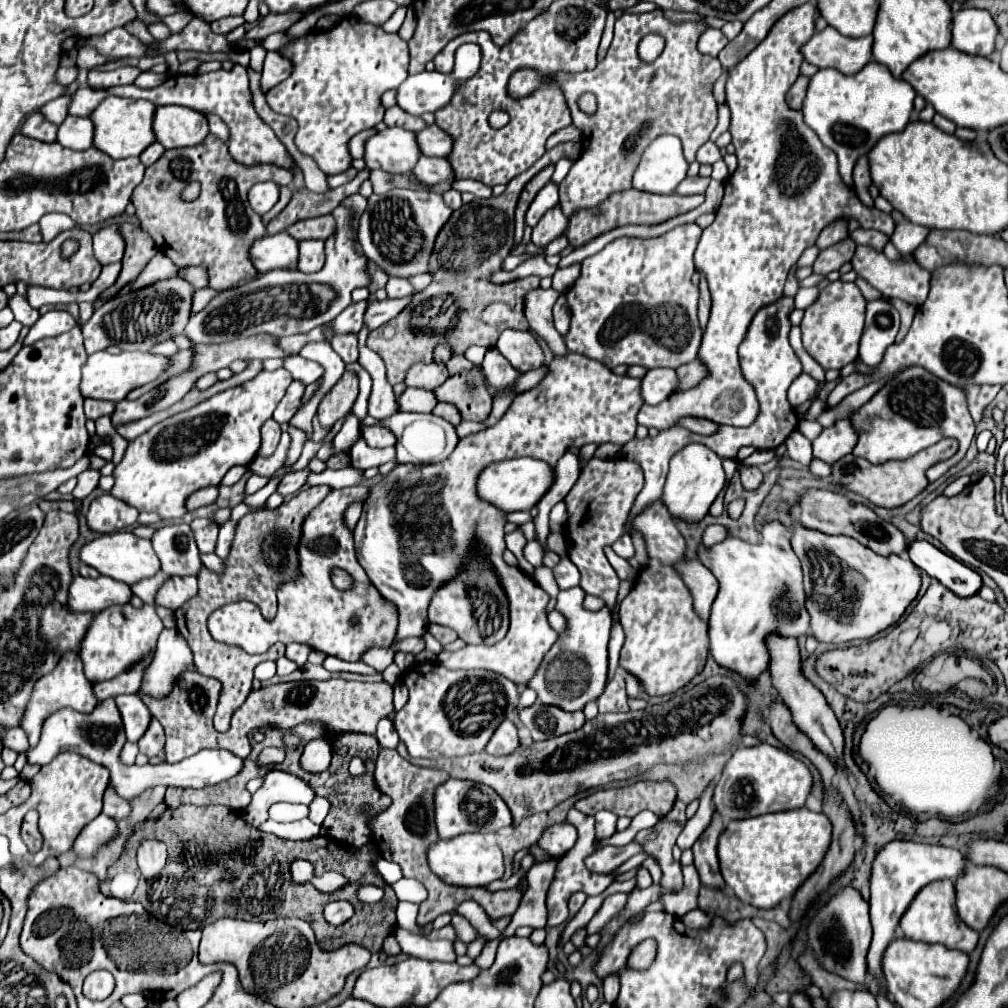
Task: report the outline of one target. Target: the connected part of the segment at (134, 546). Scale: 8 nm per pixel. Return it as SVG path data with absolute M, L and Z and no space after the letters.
M111 532L111 534L101 534L89 544L85 544L79 550L79 560L91 568L95 568L101 576L109 576L113 580L121 580L125 584L135 584L143 578L155 576L159 572L159 560L157 554L153 552L153 546L149 540L137 538L131 532Z

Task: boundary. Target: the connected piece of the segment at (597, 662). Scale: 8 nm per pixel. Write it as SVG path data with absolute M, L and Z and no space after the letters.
M580 586L561 590L555 610L567 620L567 630L559 634L557 642L543 656L537 672L529 680L529 688L537 692L537 702L557 706L565 712L583 710L587 702L599 700L607 686L607 640L609 640L609 612L589 612L583 608L585 592Z

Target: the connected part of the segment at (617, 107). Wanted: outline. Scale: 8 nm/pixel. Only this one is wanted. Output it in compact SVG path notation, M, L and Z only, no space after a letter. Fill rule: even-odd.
M653 10L647 14L623 14L615 22L615 36L609 46L607 56L595 66L591 72L579 72L579 74L565 74L557 72L551 76L551 82L557 84L565 96L567 108L571 112L571 124L583 132L583 152L579 160L571 166L565 180L559 184L559 204L561 212L565 216L571 216L577 208L593 208L601 200L605 200L611 192L627 190L631 188L631 176L633 168L637 168L641 152L645 146L651 144L661 134L673 134L681 138L685 160L695 162L697 150L709 140L709 134L717 126L717 102L713 98L713 84L723 74L723 68L717 58L701 54L697 50L697 40L701 32L705 30L705 24L685 22L685 24L671 24L661 10ZM645 34L661 34L665 38L665 50L653 64L643 64L637 56L637 44ZM585 92L593 92L597 96L597 112L593 116L583 114L577 108L577 98Z

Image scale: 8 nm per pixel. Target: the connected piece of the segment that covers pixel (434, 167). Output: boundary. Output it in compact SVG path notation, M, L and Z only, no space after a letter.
M419 156L417 164L409 170L409 174L423 184L437 184L437 182L453 184L453 174L449 172L449 162L445 158Z

